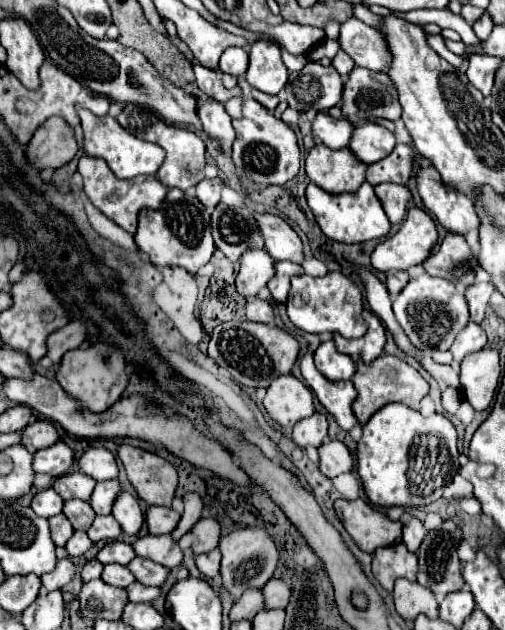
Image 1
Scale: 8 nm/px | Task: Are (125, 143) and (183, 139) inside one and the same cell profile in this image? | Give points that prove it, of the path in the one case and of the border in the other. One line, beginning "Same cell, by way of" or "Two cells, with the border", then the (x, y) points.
Two cells, with the border (116, 118), (117, 122), (127, 132), (133, 134), (133, 136), (158, 144), (165, 150), (165, 161), (156, 175)

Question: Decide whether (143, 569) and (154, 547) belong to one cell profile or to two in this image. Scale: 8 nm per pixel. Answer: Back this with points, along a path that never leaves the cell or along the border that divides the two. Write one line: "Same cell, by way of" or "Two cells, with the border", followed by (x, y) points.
Two cells, with the border (136, 556), (152, 560), (153, 562), (156, 562), (157, 564), (162, 564), (163, 566), (170, 568), (171, 570)

